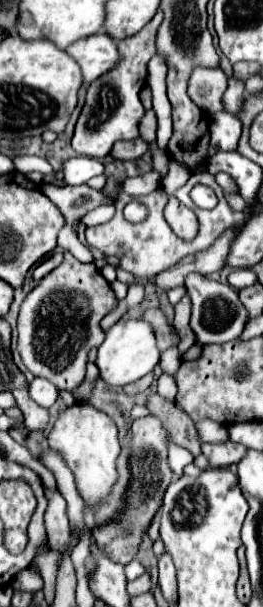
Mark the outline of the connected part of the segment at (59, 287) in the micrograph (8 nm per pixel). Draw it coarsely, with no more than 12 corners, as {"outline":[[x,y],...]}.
{"outline":[[71,253],[21,303],[19,355],[73,391],[117,297]]}

